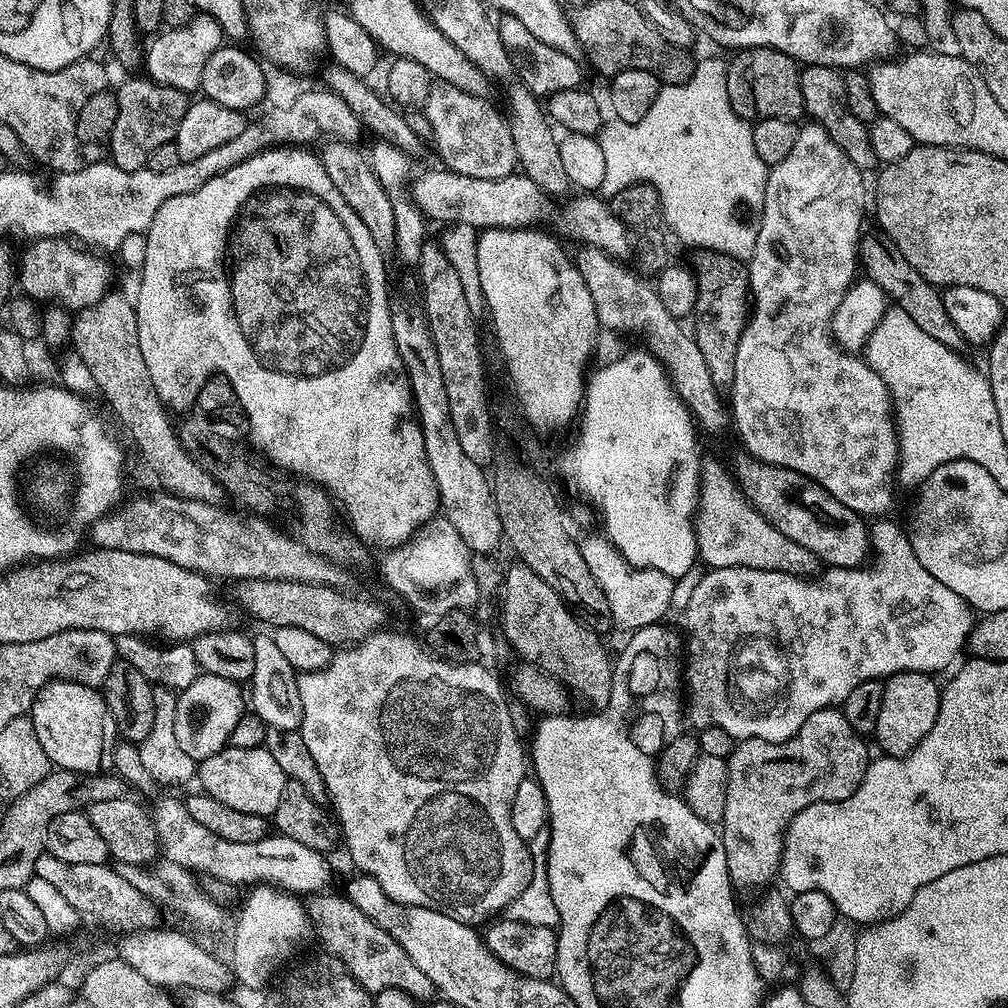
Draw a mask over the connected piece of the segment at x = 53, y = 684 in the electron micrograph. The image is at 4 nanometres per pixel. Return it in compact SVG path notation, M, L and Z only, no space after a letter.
M52 680L44 685L32 703L30 719L34 722L34 730L38 734L38 742L42 742L42 750L46 750L46 758L57 769L65 772L83 772L96 774L100 768L109 763L112 751L118 739L116 717L108 710L103 691L79 684L73 680Z

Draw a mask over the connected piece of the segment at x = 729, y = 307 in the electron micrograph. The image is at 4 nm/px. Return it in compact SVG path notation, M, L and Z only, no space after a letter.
M701 251L694 263L694 275L696 278L696 332L694 339L698 350L702 350L702 358L706 358L706 366L710 370L710 378L718 386L731 385L734 378L734 354L738 354L738 342L744 333L744 327L748 325L750 315L750 287L748 281L748 269L745 261L736 259L735 256L727 256L721 252Z

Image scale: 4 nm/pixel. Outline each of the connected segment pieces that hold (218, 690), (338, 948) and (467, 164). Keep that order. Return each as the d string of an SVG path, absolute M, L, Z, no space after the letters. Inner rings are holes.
M200 674L178 692L174 710L174 739L185 754L197 762L220 752L231 741L234 726L246 715L246 692L237 681Z
M325 890L312 894L306 900L306 913L311 931L316 932L320 944L327 955L338 958L346 966L348 973L361 984L370 994L375 994L387 988L397 988L406 994L417 998L433 995L434 989L430 978L410 962L410 954L382 930L382 926L374 923L358 906L349 900L347 895L331 896L331 891Z
M447 82L433 83L430 90L430 98L424 103L422 111L428 116L431 126L434 126L434 138L431 143L440 151L440 156L445 160L451 171L459 176L469 176L470 178L506 178L517 171L518 161L514 150L514 138L508 129L507 119L488 100L483 100L483 95L467 92L456 84Z

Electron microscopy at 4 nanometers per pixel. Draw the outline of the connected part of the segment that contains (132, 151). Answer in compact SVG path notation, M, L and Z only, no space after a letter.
M154 79L128 80L121 88L115 89L118 102L118 118L114 118L114 130L110 130L110 150L108 151L111 163L118 166L118 170L138 170L148 166L150 154L158 150L158 146L173 143L178 134L178 126L182 118L186 118L186 110L190 103L189 93L174 86L159 84Z

